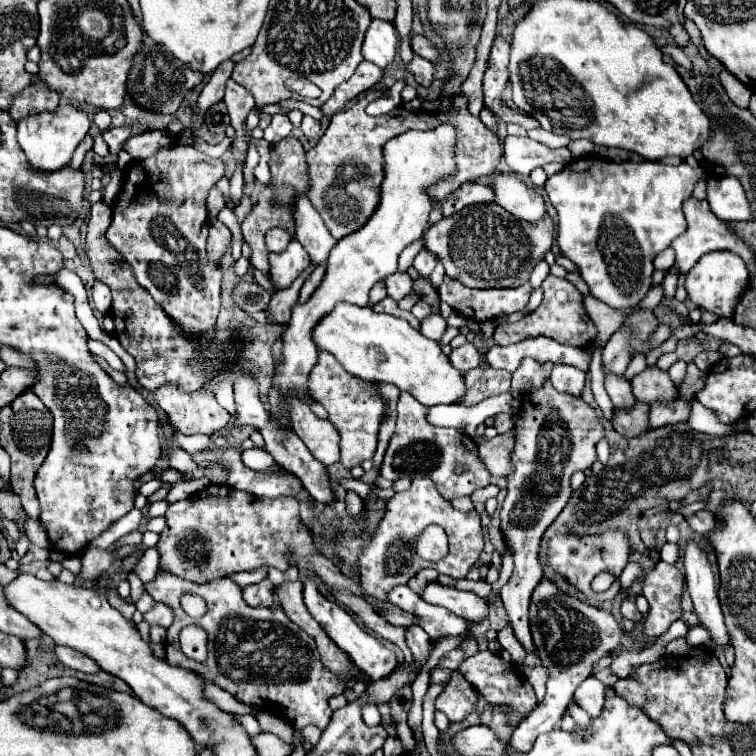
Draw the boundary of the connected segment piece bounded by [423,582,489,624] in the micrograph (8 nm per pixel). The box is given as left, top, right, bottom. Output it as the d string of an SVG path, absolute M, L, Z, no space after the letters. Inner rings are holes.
M437 582L425 586L423 600L435 606L443 606L473 624L479 624L489 616L489 602L485 598L477 596L475 592L461 592L451 586L441 586Z

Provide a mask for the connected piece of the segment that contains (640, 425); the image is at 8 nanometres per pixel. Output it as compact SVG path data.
M637 402L631 410L615 410L613 428L625 438L645 434L649 430L649 406Z

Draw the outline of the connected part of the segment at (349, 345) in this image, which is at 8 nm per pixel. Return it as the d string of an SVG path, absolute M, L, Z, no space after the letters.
M339 304L315 326L313 340L319 350L331 352L345 366L345 370L357 378L395 384L399 390L413 394L423 406L461 404L465 398L465 374L449 362L437 342L427 340L419 330L413 330L401 318L373 312L371 306L359 308L355 304Z

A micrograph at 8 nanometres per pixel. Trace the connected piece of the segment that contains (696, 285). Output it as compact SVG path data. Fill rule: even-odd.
M711 252L699 258L685 278L687 298L701 310L707 310L719 318L731 318L741 294L749 288L749 272L743 260L733 252Z

